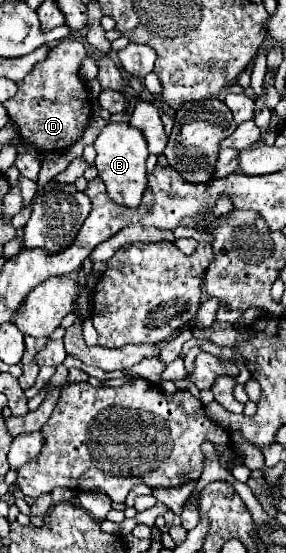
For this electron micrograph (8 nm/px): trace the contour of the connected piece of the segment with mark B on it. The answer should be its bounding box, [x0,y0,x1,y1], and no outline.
[93,122,149,208]

